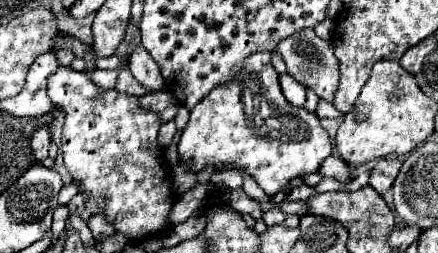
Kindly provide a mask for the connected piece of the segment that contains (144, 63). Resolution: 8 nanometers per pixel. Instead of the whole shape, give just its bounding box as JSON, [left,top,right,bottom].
[129,45,165,93]

